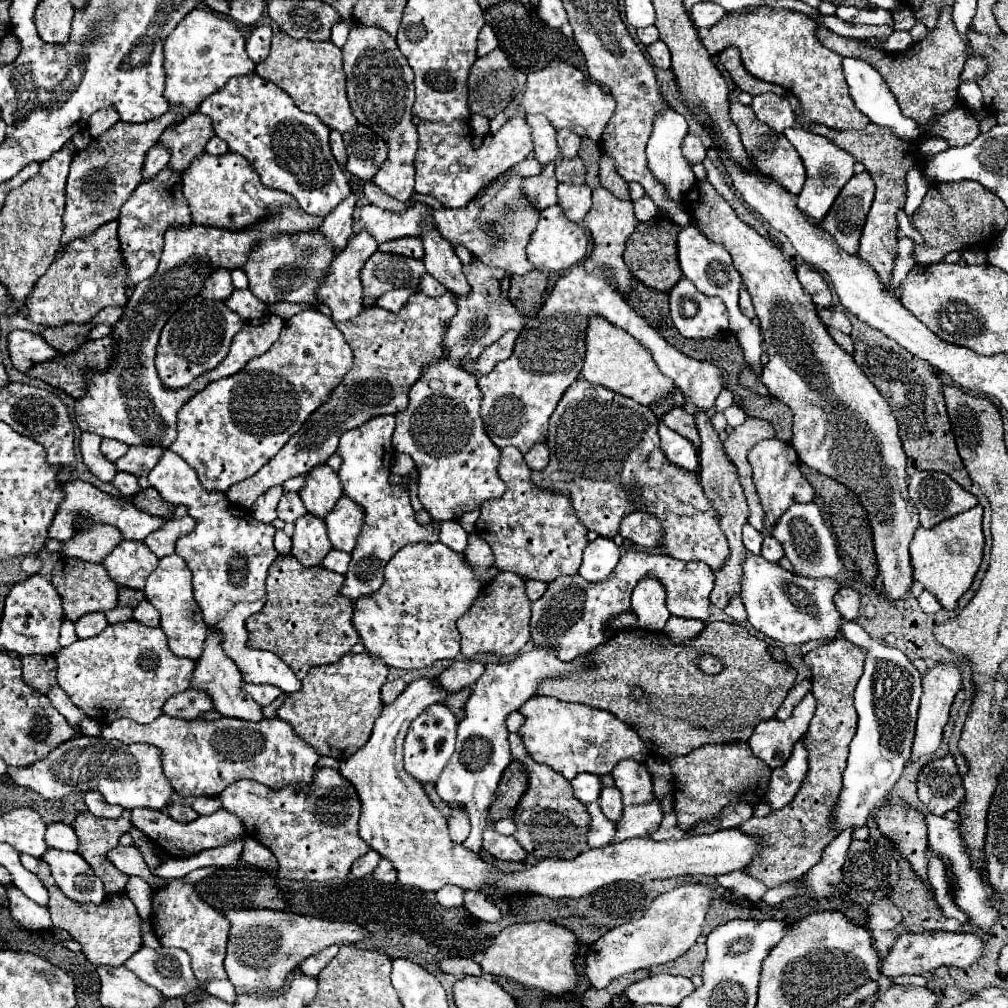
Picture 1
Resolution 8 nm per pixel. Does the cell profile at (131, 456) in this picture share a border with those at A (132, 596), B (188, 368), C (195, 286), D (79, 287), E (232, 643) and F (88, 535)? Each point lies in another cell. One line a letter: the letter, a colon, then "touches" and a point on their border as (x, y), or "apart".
A: apart
B: apart
C: touches (147, 445)
D: apart
E: touches (156, 463)
F: apart

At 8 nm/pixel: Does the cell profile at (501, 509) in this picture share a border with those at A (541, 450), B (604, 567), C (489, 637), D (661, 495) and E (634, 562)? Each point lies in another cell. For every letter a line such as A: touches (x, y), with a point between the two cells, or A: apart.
A: touches (526, 463)
B: touches (582, 557)
C: touches (511, 571)
D: touches (562, 492)
E: touches (561, 576)

